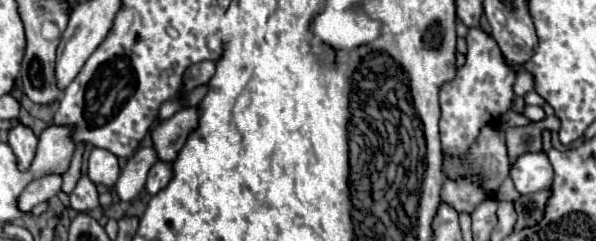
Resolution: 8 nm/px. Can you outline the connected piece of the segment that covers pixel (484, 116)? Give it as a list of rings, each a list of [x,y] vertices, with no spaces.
[[[468,29],[466,35],[468,53],[466,63],[456,71],[454,81],[448,81],[440,87],[440,139],[442,149],[452,155],[464,155],[470,147],[470,143],[476,139],[478,131],[486,123],[500,123],[500,117],[508,111],[508,105],[512,105],[512,83],[516,73],[504,63],[504,55],[498,49],[496,41],[488,37],[482,29]]]

